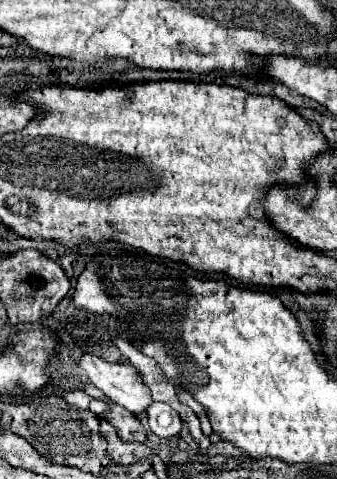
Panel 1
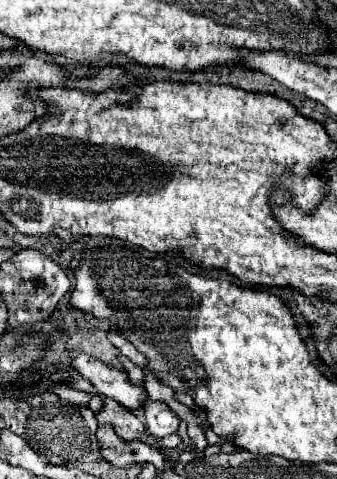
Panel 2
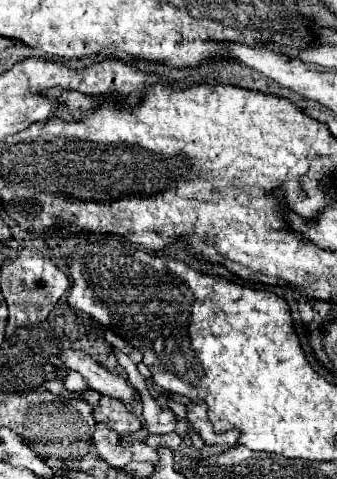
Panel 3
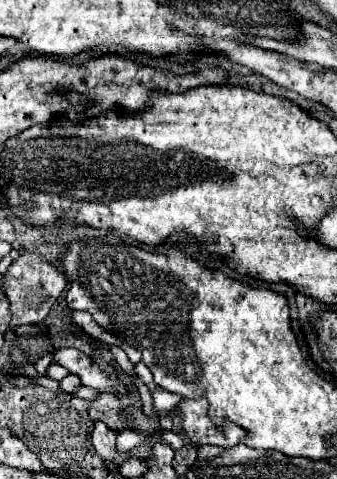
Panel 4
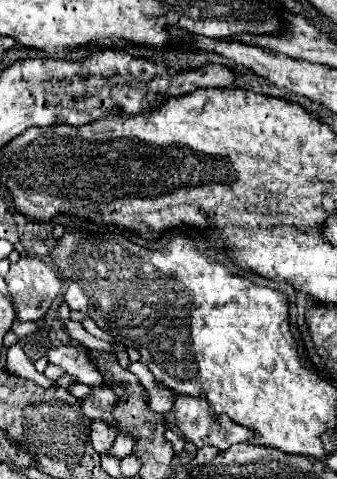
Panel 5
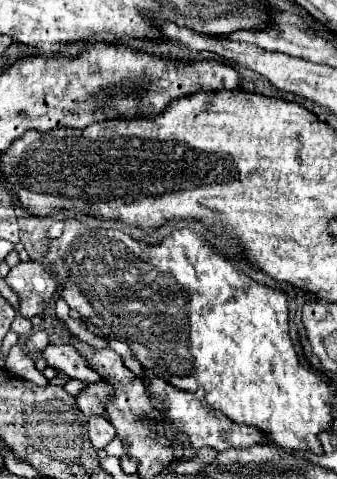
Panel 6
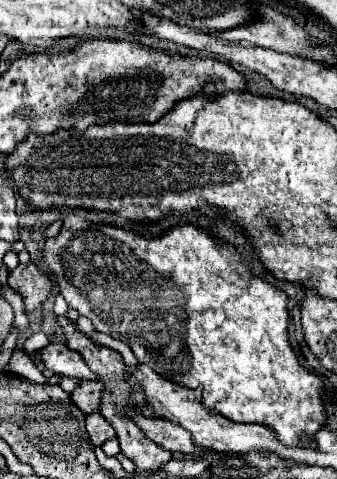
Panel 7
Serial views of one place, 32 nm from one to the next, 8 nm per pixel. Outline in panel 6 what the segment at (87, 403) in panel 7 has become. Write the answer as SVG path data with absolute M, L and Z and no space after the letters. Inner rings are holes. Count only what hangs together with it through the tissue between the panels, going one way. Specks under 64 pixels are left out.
M106 382L86 384L84 390L76 394L76 404L84 412L84 416L104 416L104 408L108 398L112 396L112 388Z

